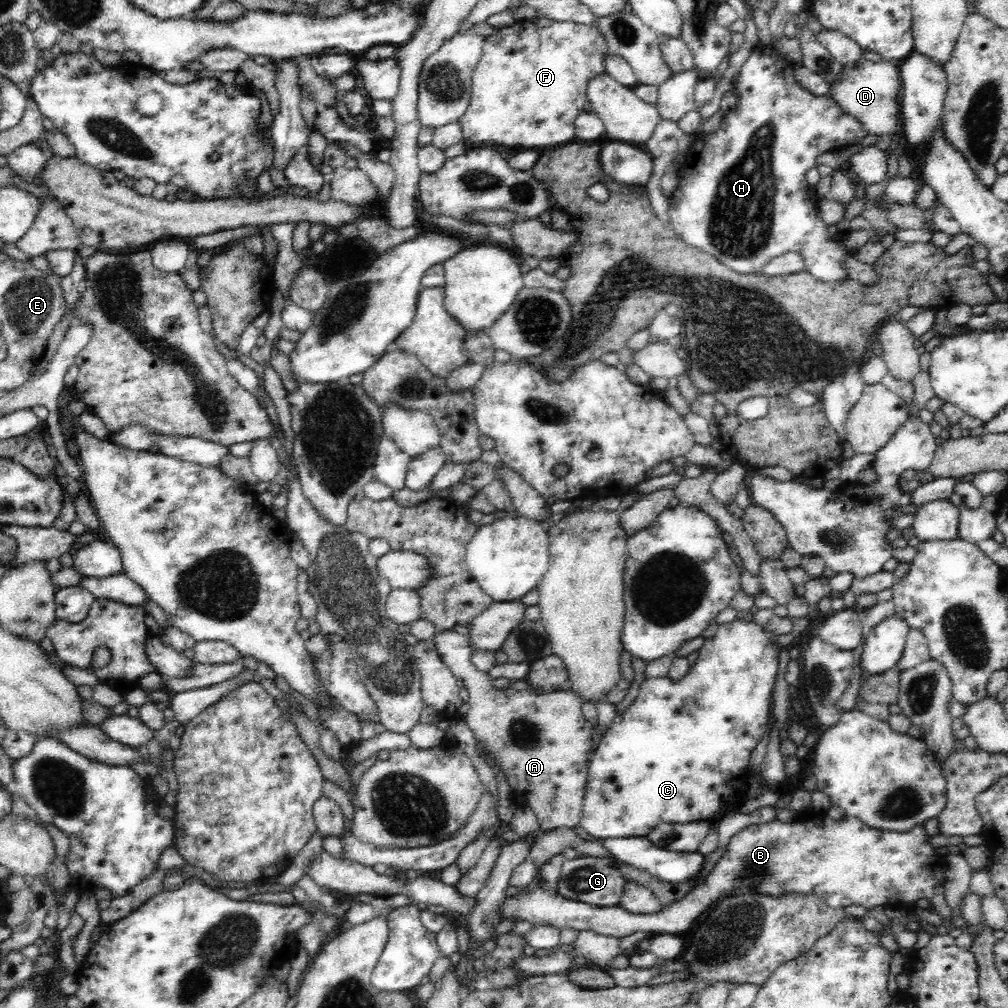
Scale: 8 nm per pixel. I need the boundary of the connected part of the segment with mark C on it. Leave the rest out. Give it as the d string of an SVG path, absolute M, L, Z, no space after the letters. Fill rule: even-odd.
M746 617L742 620L735 619L733 622L728 622L728 624L722 624L718 628L718 631L714 634L714 636L704 639L703 644L699 648L699 657L695 663L695 665L688 671L688 674L684 676L681 680L671 680L669 677L667 678L647 678L642 682L640 686L640 690L638 692L638 697L634 700L634 702L625 710L623 713L617 713L613 722L606 730L603 737L600 739L598 747L595 751L592 752L590 762L588 764L588 772L587 772L587 782L585 786L585 794L582 806L582 814L579 825L586 830L590 834L590 836L594 836L595 839L607 839L607 838L630 838L630 837L646 837L648 833L650 833L658 824L662 822L670 822L670 823L679 823L679 824L687 824L688 822L704 822L704 821L712 821L713 816L720 810L722 807L726 807L726 812L724 814L728 814L729 812L737 812L737 808L745 801L745 786L747 785L748 778L750 777L750 768L748 768L750 754L752 754L752 750L756 748L756 745L762 738L764 738L764 734L769 732L769 726L773 720L772 718L772 708L773 708L773 690L774 690L774 682L776 682L776 677L778 676L778 650L774 647L774 643L770 639L769 633L766 632L763 628L755 624L750 617Z

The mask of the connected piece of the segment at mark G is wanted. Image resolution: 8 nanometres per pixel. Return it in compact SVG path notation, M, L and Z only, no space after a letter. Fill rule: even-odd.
M578 855L564 861L560 872L560 880L556 891L570 900L582 901L598 907L619 906L623 893L624 875L616 869L618 860L610 855L605 857Z

